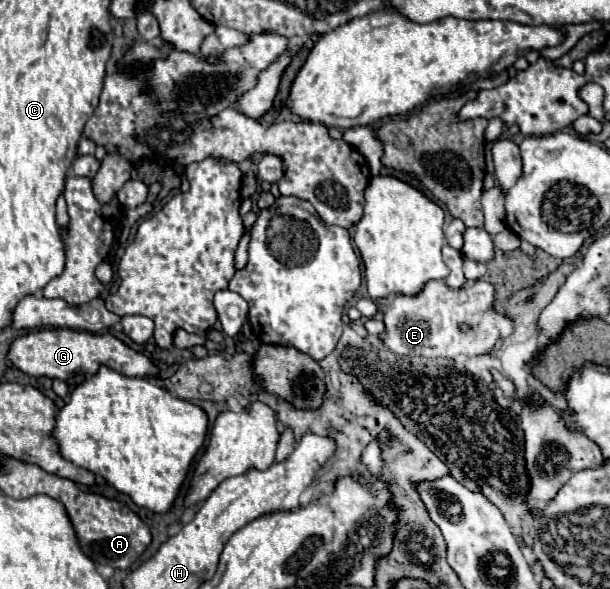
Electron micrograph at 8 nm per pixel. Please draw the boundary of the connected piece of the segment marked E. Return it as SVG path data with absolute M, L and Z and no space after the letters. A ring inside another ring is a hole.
M483 279L461 289L451 289L445 281L431 281L423 293L415 297L397 297L387 305L383 315L387 335L383 335L381 341L401 357L475 357L489 353L499 339L513 333L511 319L493 311L493 293L493 285ZM457 323L469 323L473 329L461 333Z

